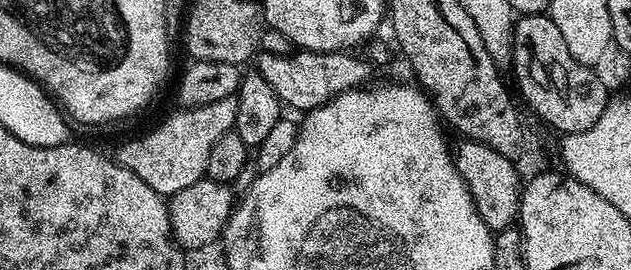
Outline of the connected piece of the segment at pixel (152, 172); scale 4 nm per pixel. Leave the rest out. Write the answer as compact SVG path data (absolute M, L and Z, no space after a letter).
M237 97L216 100L216 104L204 104L197 108L182 108L171 118L166 118L155 130L150 130L138 146L134 142L126 142L116 153L116 161L124 168L134 170L148 188L157 194L172 196L188 184L196 184L206 177L208 155L212 153L216 140L220 136L231 133L236 120Z

